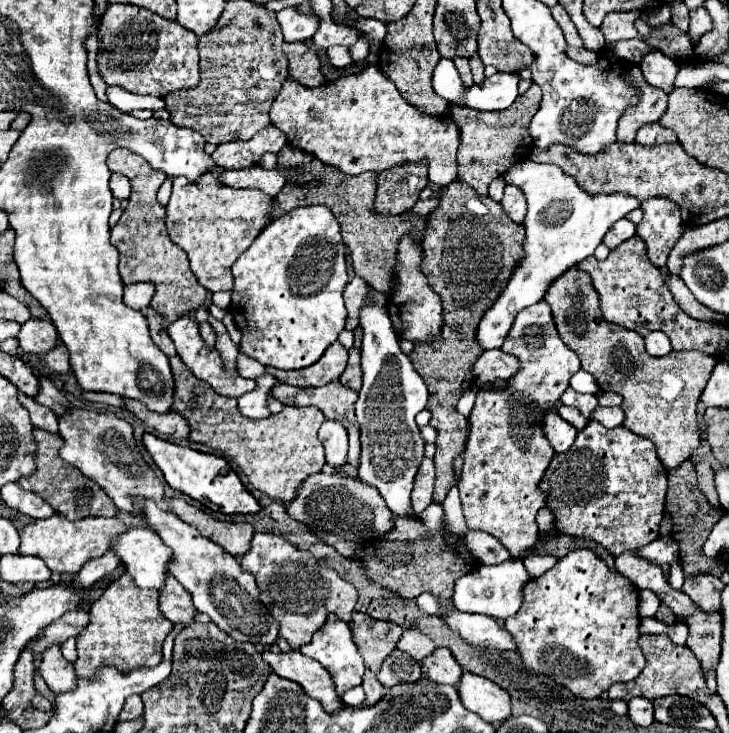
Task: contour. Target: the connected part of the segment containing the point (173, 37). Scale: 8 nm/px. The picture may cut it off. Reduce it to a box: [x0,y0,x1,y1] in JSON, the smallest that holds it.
[98,4,198,96]

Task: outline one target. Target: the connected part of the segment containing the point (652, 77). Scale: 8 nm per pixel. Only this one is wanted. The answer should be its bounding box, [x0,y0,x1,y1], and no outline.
[640,50,678,92]

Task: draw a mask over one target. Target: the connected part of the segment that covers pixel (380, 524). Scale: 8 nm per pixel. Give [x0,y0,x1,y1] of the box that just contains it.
[288,474,392,558]

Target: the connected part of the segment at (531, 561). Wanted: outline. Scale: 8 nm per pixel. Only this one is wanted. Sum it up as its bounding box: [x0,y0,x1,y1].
[522,554,556,578]

